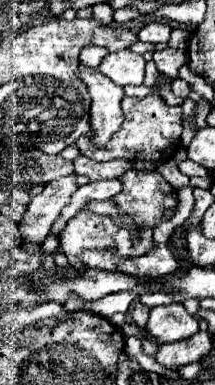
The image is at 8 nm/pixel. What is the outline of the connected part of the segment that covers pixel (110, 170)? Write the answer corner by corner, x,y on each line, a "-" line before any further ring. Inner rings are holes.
84,155
78,156
74,161
74,172
85,175
91,181
119,177
128,169
133,169
133,162
124,159
115,159
108,162
96,162

